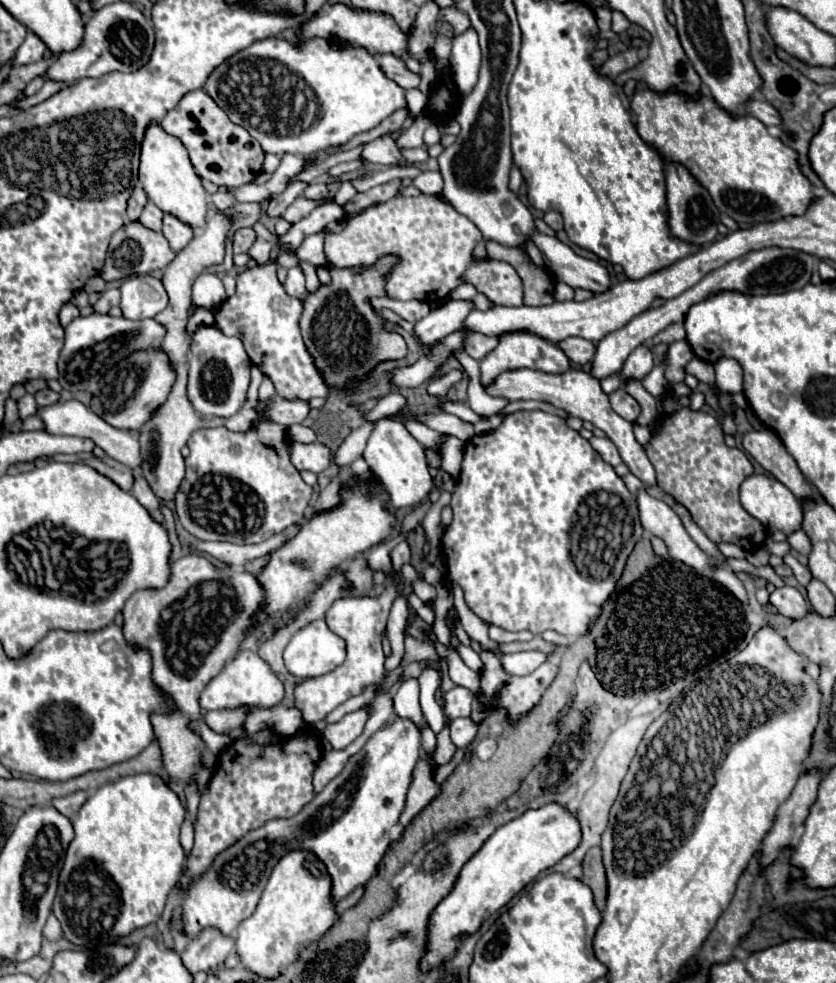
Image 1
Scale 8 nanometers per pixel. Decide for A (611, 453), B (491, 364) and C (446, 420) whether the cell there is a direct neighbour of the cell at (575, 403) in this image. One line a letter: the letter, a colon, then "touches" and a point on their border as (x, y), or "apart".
A: touches (616, 446)
B: touches (528, 367)
C: apart

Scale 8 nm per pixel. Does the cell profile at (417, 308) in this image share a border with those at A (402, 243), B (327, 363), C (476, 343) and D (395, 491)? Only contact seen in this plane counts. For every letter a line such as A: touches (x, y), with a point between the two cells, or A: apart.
A: touches (408, 299)
B: touches (377, 297)
C: apart
D: apart

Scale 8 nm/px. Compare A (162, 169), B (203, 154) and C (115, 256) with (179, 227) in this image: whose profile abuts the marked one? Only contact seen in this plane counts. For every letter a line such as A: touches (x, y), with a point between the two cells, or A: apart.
A: touches (179, 219)
B: apart
C: touches (168, 242)

